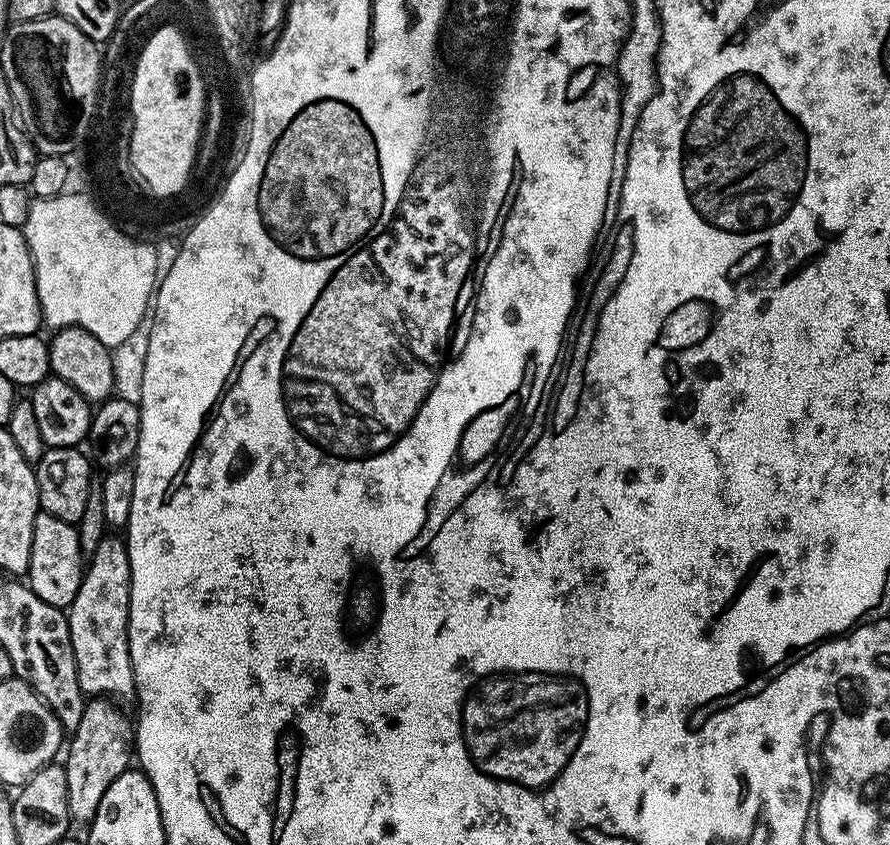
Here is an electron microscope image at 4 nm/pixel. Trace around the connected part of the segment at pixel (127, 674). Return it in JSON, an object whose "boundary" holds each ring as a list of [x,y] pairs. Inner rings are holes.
{"boundary":[[[105,535],[104,540],[98,542],[98,550],[91,552],[84,577],[80,579],[78,594],[67,608],[66,615],[76,663],[76,681],[85,697],[131,701],[136,695],[128,645],[132,575],[127,543],[116,536],[119,535]]]}

